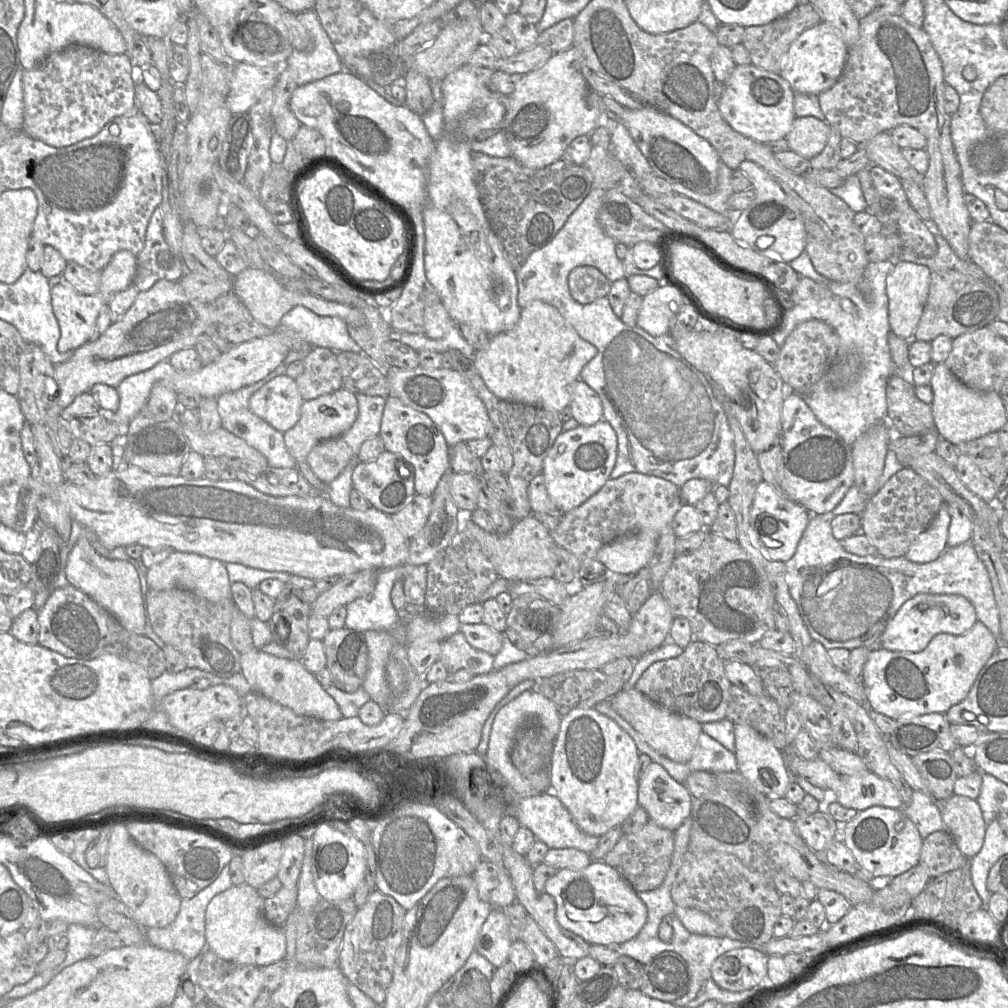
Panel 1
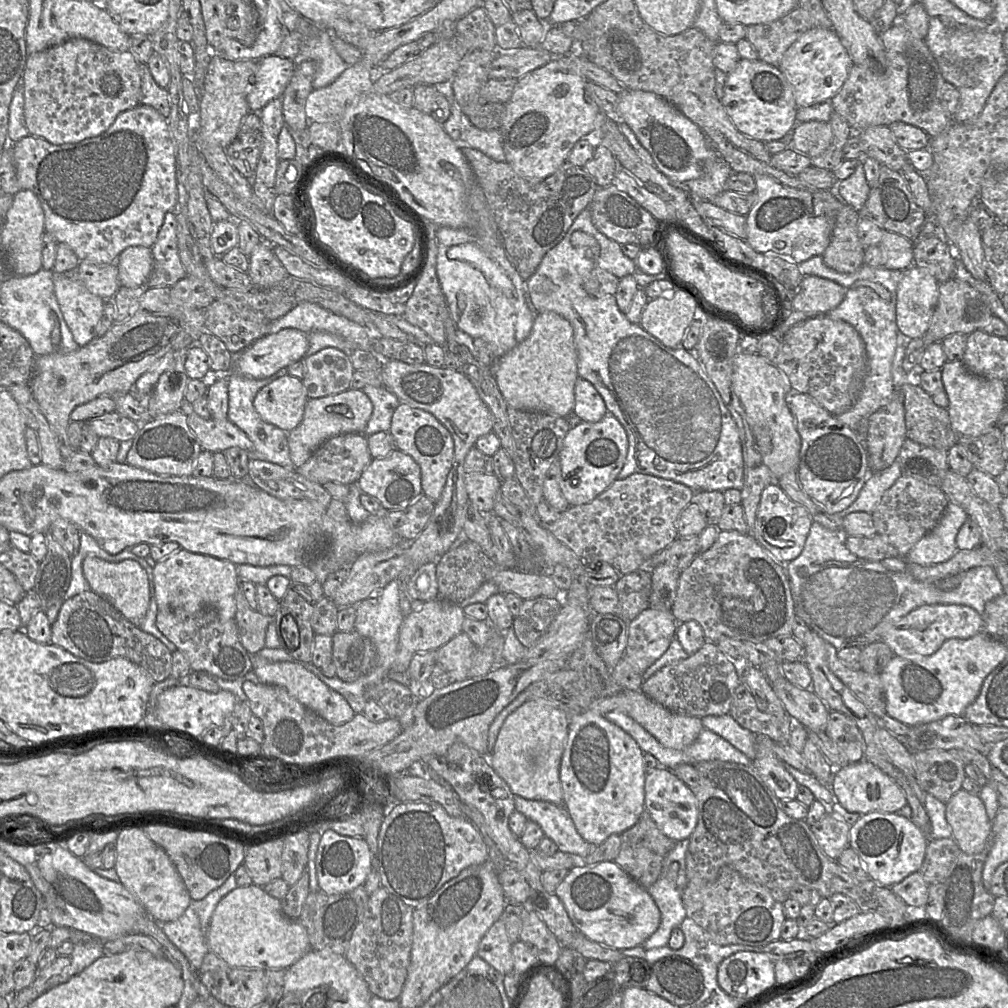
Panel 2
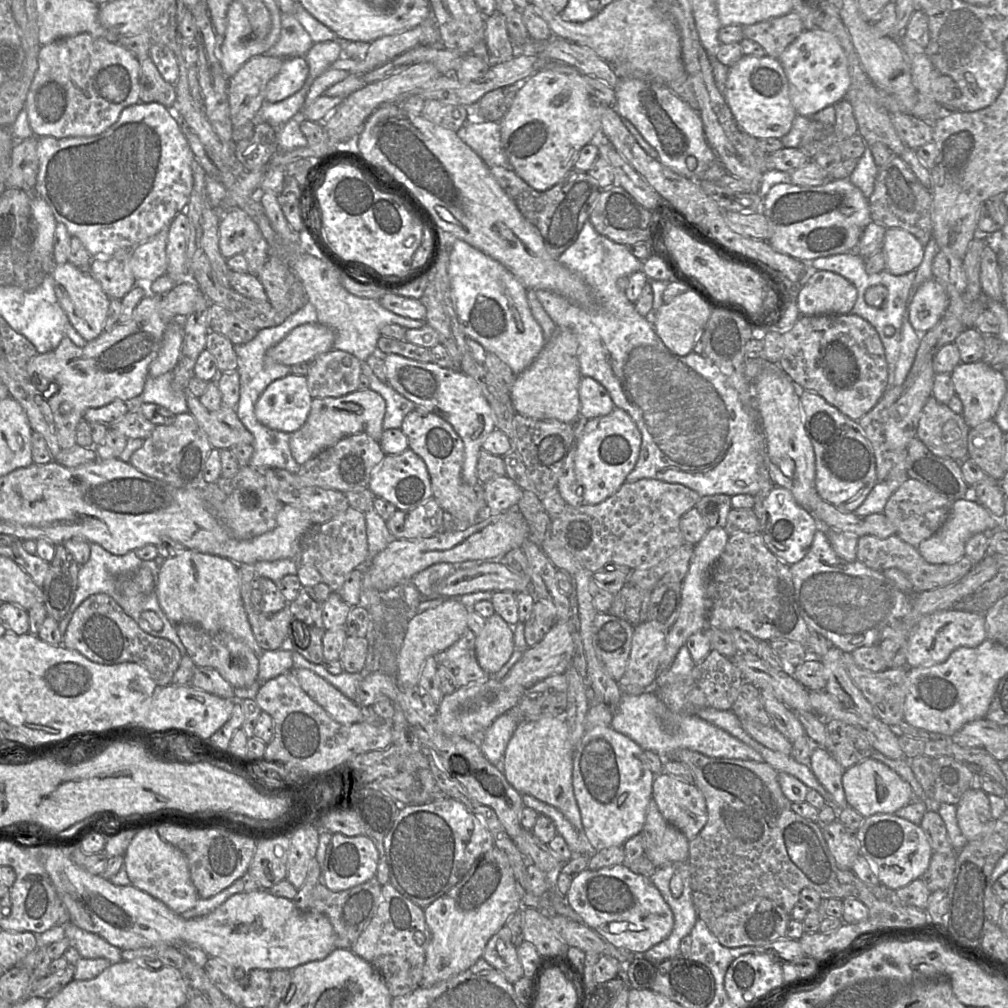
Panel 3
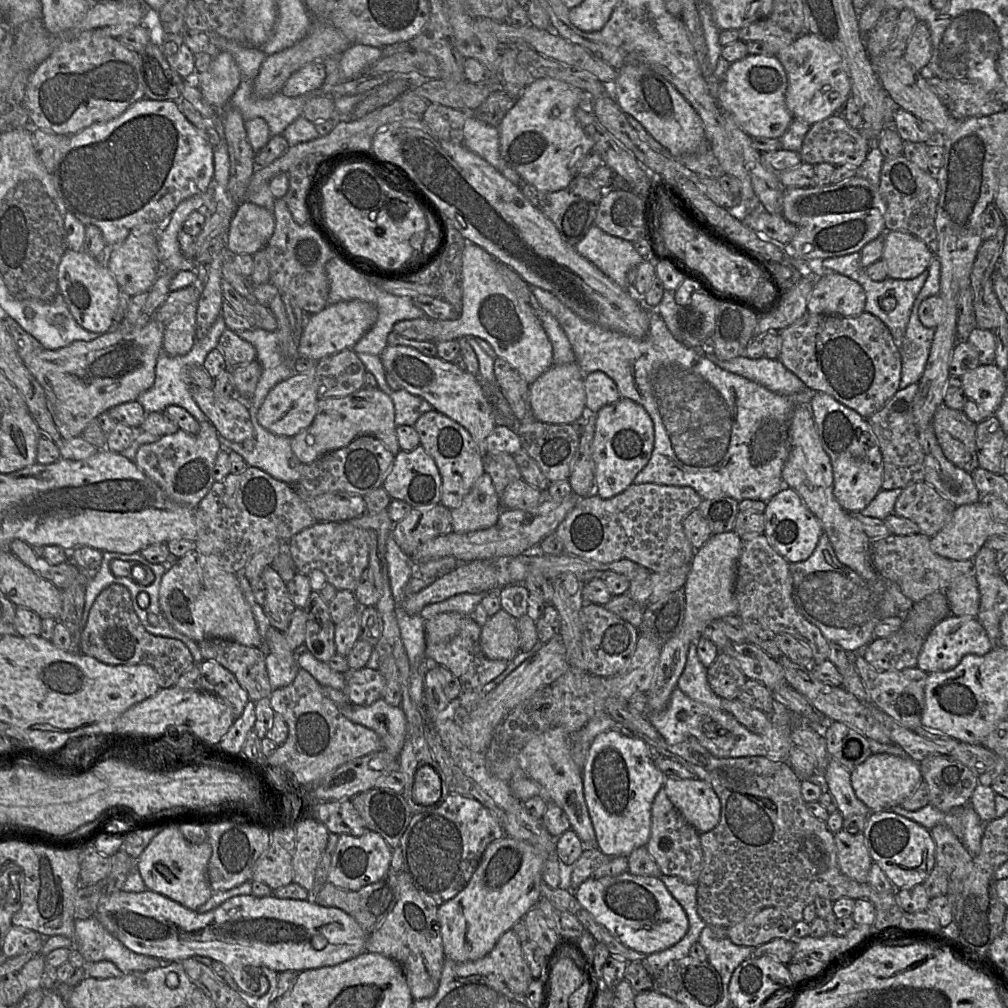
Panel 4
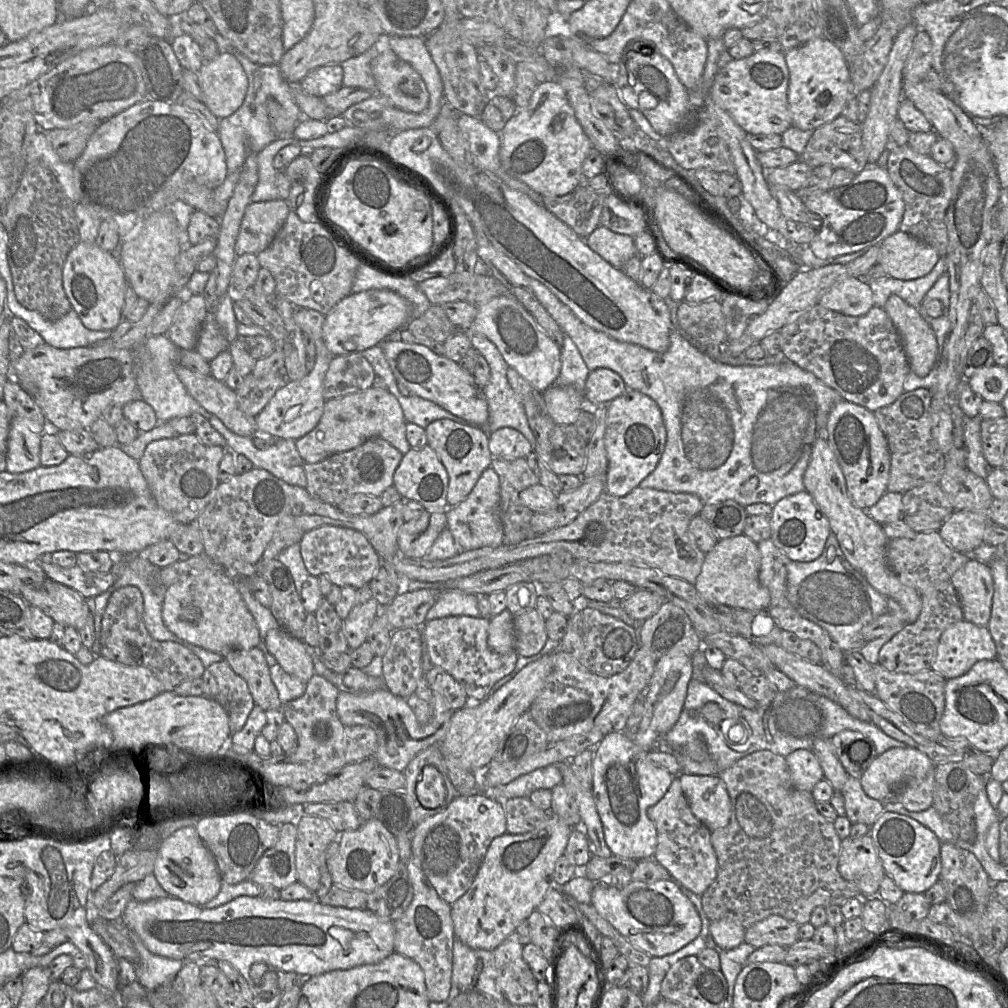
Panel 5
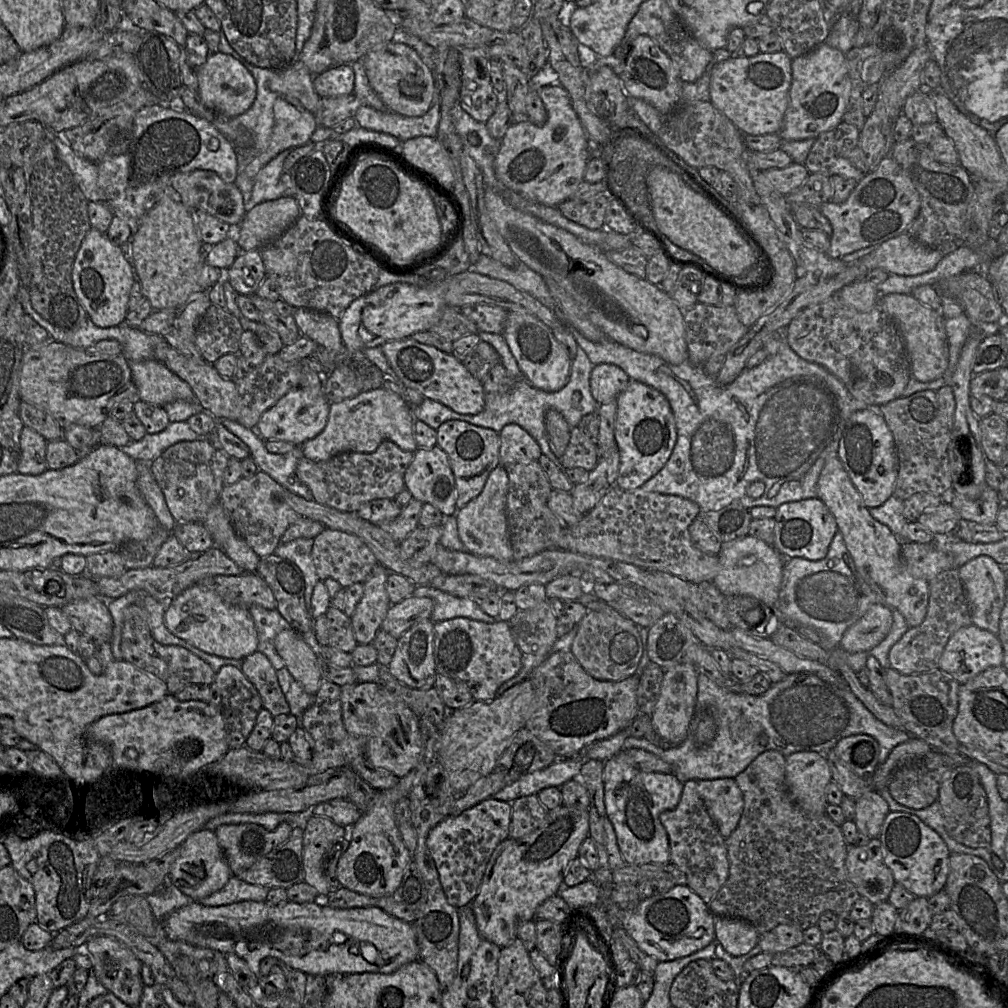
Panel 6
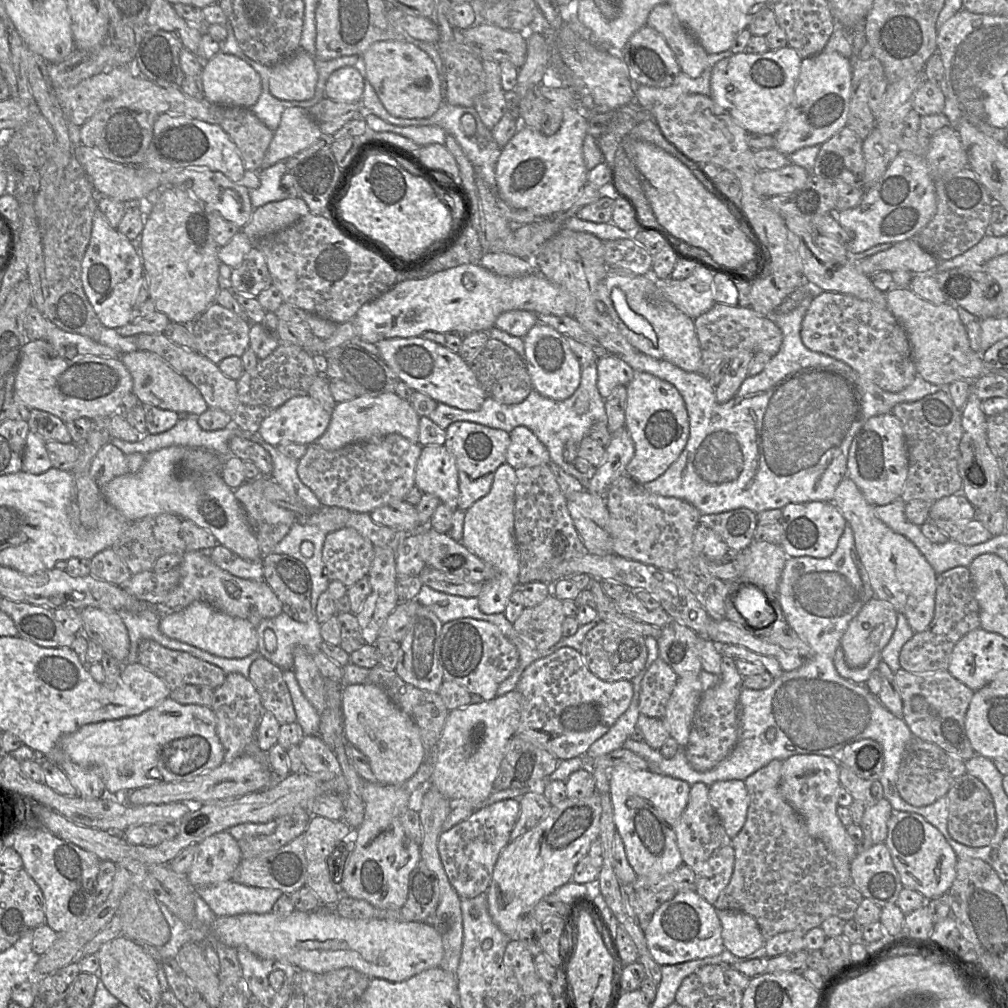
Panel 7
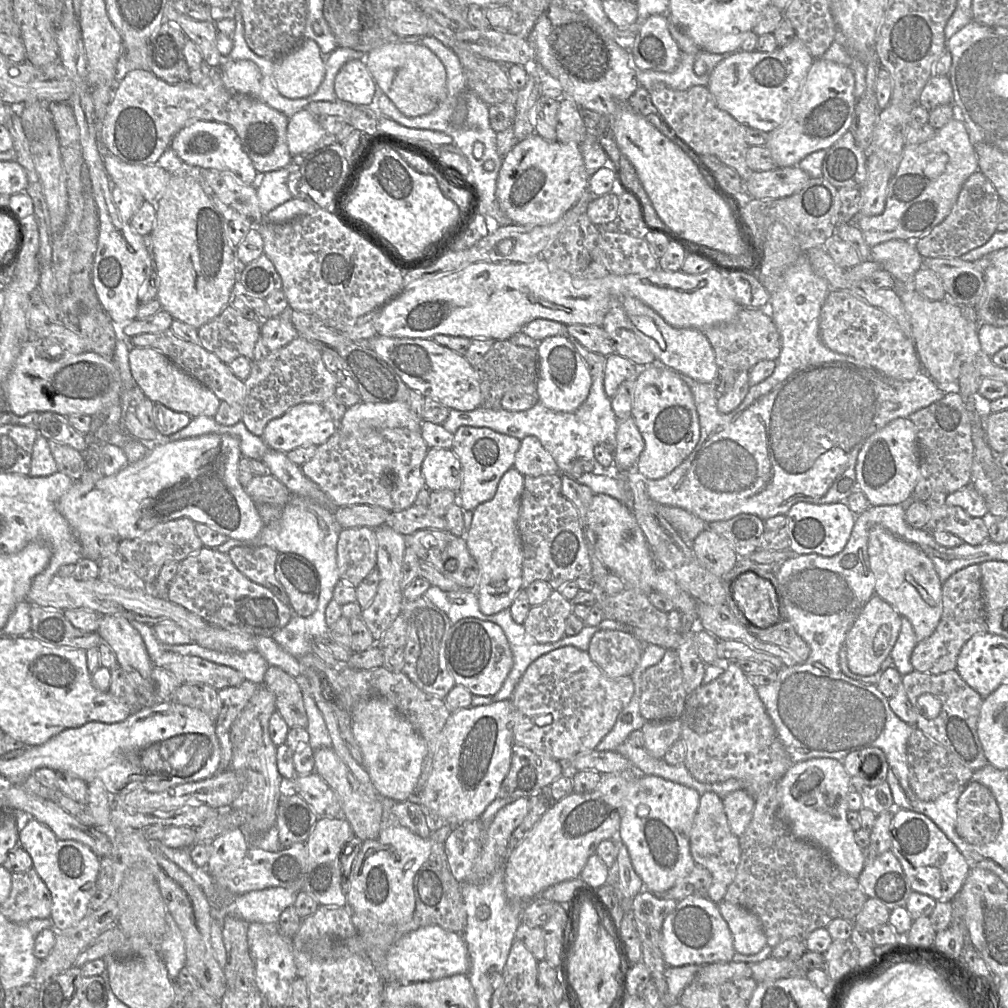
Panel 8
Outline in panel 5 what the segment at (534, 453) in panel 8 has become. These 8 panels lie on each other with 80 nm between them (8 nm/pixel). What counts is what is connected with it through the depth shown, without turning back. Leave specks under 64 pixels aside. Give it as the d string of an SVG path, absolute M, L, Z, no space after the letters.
M502 427L489 433L489 450L494 458L512 460L526 458L533 452L533 447L519 431Z

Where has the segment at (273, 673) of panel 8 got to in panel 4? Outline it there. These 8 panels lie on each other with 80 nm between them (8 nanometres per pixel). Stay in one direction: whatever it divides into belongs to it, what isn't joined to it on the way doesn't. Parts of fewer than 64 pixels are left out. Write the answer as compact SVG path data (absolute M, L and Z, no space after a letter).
M205 639L198 642L198 647L204 660L218 662L236 677L251 701L257 702L270 697L272 687L266 670L265 655L259 648L244 646L229 639Z

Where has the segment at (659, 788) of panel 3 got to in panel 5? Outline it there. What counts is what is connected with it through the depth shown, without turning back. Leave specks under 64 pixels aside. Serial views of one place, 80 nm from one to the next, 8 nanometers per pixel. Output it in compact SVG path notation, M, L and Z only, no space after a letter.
M680 774L678 777L692 813L713 832L728 825L731 816L731 801L725 782L718 776Z

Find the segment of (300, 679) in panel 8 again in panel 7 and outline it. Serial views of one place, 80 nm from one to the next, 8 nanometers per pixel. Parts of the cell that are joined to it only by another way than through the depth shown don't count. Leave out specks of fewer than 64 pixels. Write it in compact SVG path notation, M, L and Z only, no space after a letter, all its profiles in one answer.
M292 669L284 671L283 678L289 688L292 697L297 721L303 728L305 735L318 735L320 726L320 714L305 696L294 671Z

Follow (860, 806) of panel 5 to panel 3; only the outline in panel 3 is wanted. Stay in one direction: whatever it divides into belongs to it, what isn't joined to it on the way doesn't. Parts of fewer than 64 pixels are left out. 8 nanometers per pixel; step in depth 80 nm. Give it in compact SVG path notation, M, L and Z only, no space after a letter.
M816 747L810 756L809 767L820 784L828 791L836 809L847 807L842 776L845 771L827 749Z

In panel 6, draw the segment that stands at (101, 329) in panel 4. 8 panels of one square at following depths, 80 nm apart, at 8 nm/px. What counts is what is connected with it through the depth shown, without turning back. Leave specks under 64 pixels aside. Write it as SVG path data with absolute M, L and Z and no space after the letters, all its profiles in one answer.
M91 228L82 241L72 269L74 291L90 321L100 328L125 324L129 312L129 294L134 281L134 269L124 248L112 243L105 233Z

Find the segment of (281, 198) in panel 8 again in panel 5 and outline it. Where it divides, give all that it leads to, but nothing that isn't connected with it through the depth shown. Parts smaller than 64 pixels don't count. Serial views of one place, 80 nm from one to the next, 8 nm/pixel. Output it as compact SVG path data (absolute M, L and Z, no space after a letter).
M278 138L261 150L257 157L258 181L250 202L265 202L279 199L279 194L275 185L275 178L278 172L273 165L273 160L277 152L291 143L297 144L297 139Z

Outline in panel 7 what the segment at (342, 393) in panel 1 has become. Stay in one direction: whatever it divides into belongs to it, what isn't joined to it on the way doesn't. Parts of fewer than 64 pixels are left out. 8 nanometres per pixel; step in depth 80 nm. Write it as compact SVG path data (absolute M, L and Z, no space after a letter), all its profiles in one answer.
M395 393L360 395L353 400L336 404L331 412L329 426L316 444L325 450L334 451L349 444L368 442L389 434L399 434L412 443L418 443L419 418L411 404Z

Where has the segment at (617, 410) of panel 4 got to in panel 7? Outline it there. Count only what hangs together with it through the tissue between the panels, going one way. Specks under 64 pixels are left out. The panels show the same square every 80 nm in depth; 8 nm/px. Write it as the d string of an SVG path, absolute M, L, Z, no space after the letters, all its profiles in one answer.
M636 373L627 386L625 428L634 444L634 455L625 474L643 485L662 475L679 457L689 437L689 417L677 388L650 373Z

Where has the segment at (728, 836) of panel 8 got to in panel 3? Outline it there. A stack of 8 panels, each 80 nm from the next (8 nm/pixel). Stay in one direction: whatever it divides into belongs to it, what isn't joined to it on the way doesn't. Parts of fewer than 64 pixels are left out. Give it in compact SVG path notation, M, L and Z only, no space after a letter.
M656 802L649 803L643 830L644 852L656 868L689 858L689 840L676 827L669 824Z

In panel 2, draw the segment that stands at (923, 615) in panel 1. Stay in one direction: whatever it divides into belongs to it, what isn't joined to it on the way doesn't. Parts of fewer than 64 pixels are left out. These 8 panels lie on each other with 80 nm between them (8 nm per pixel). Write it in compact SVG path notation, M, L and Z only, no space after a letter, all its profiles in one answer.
M959 604L920 606L893 623L882 635L896 656L912 657L934 654L949 639L969 639L984 630L983 617L973 608Z

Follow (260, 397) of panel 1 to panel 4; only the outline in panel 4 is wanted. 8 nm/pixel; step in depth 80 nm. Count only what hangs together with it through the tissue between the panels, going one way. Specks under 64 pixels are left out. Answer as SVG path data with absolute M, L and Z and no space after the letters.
M315 365L307 372L293 373L276 384L267 394L257 411L259 424L276 435L293 437L313 422L317 412L317 393L315 388Z

